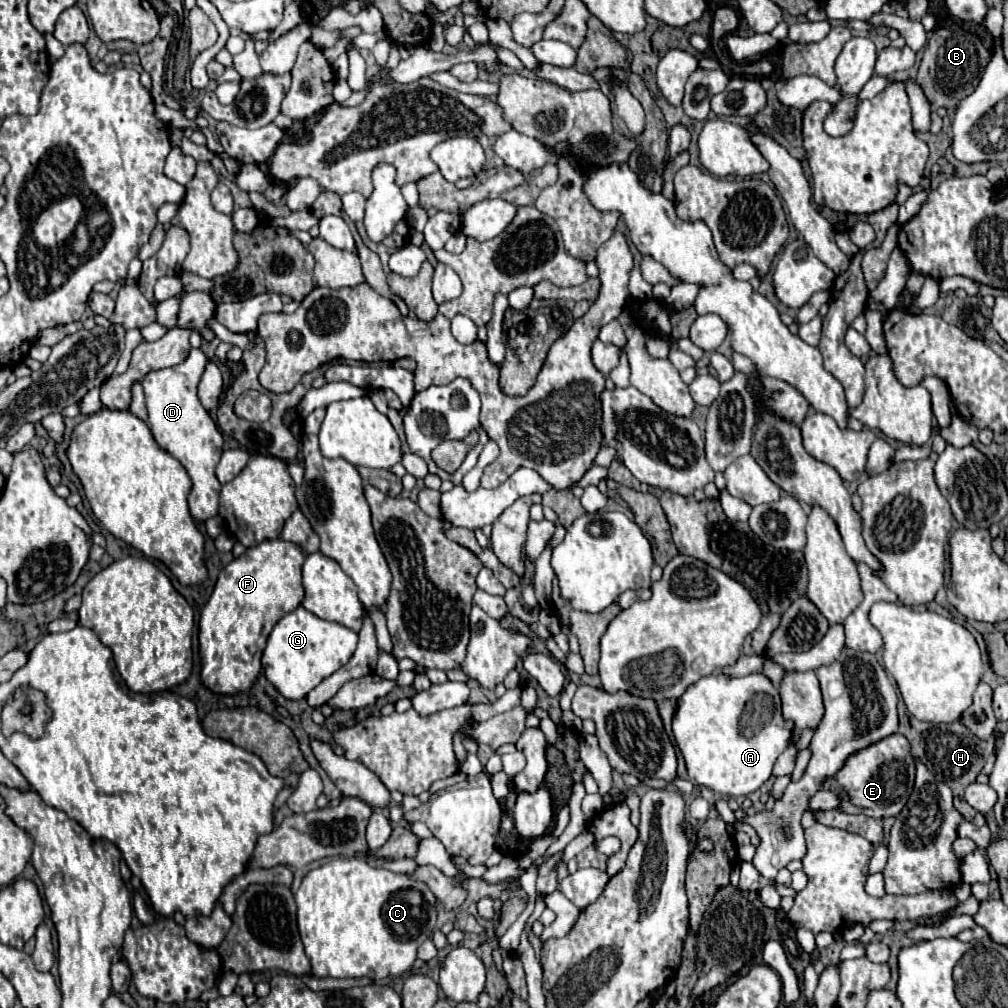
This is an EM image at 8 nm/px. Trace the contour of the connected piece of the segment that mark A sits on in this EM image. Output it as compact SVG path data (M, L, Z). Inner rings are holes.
M723 674L703 676L679 698L677 712L673 716L673 734L685 758L689 778L727 796L747 796L759 790L771 778L775 760L787 750L793 738L791 728L787 728L781 716L779 692L763 674L749 674L743 678L727 678ZM759 692L773 698L775 712L759 734L743 736L739 732L739 716L745 704Z

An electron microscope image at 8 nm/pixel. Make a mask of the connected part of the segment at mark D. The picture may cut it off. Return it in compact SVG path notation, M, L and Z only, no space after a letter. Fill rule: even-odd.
M191 348L189 356L181 364L171 368L151 370L143 378L143 390L149 412L147 426L153 432L157 444L163 450L167 450L171 456L175 456L191 476L193 488L189 494L189 508L195 520L207 520L217 514L219 492L221 492L221 484L215 476L215 466L223 452L221 448L223 434L197 398L197 384L205 370L205 362L207 356L201 350Z

